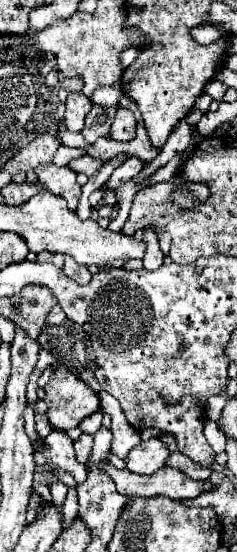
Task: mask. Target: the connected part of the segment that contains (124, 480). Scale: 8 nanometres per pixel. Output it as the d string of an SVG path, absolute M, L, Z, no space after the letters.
M113 464L105 466L105 472L113 478L117 492L125 496L141 496L141 498L151 498L151 496L169 496L169 498L195 498L203 494L203 484L201 480L193 480L187 474L183 474L177 468L165 466L161 472L155 472L151 476L141 476L133 474L129 470L117 470Z

